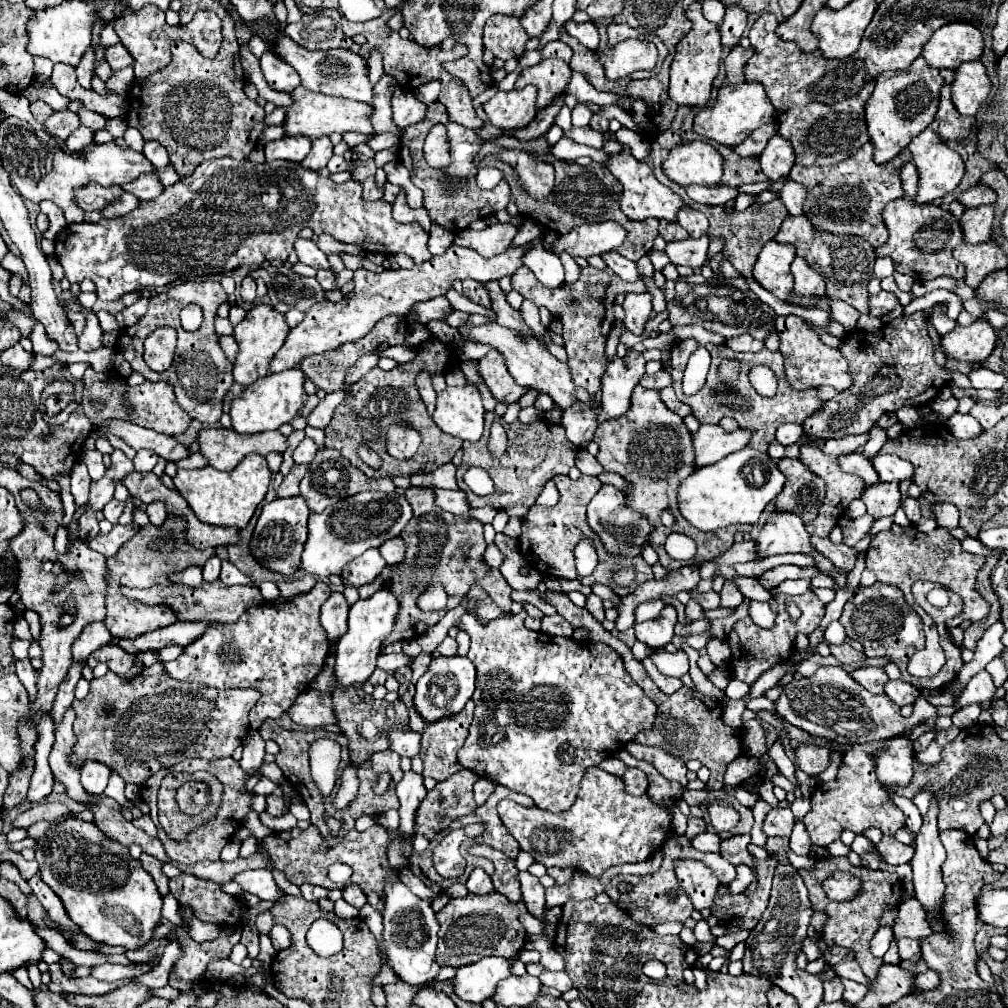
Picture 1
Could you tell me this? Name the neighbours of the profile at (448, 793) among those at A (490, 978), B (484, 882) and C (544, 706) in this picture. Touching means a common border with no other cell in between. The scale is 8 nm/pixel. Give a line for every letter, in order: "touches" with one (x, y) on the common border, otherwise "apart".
A: apart
B: apart
C: touches (471, 771)

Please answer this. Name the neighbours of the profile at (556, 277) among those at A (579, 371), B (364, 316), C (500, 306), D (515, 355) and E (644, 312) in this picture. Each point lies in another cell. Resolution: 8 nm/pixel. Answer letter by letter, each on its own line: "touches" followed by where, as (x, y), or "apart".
A: touches (541, 282)
B: touches (525, 255)
C: apart
D: apart
E: apart

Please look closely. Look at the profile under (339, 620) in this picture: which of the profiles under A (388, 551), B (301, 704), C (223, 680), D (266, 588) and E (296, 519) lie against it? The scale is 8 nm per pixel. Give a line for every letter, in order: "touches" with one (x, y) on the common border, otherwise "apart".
A: apart
B: apart
C: touches (320, 622)
D: apart
E: apart

